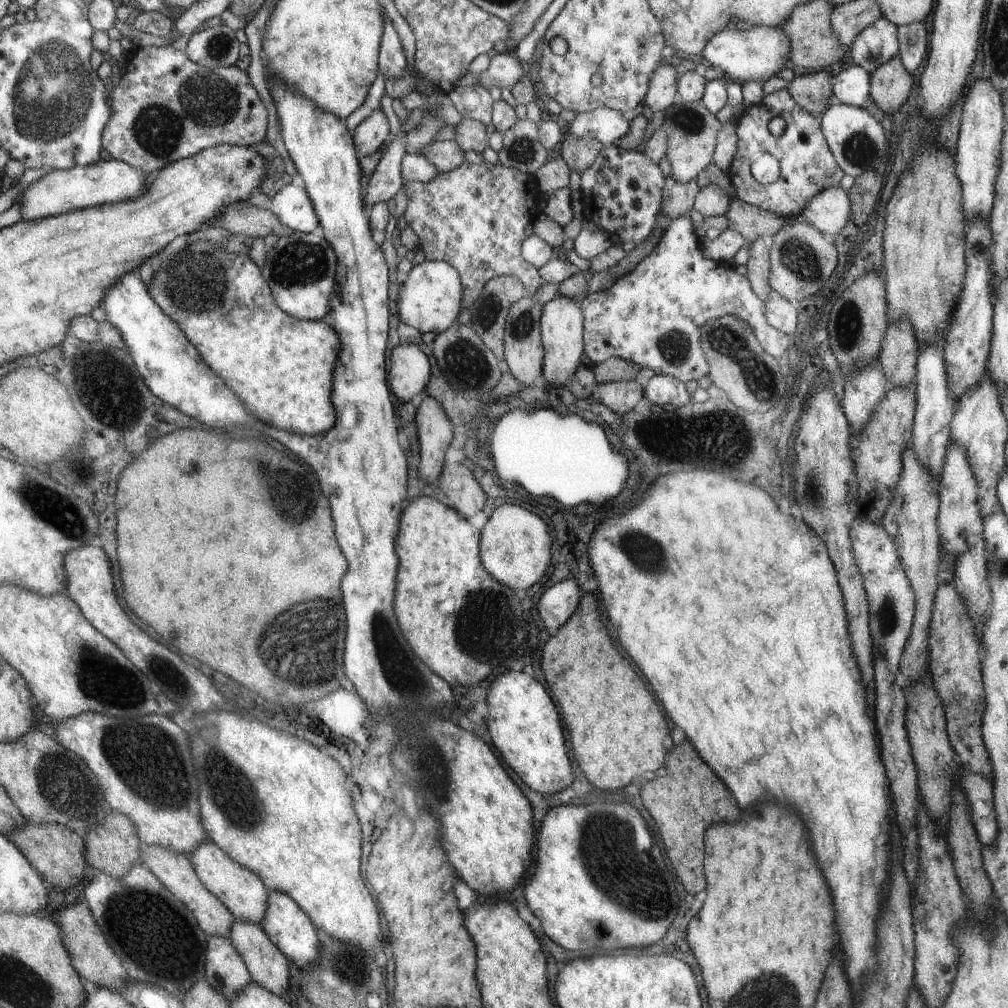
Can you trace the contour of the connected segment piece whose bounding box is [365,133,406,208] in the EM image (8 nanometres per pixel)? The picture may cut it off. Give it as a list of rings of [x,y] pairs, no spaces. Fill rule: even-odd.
[[[401,134],[392,136],[381,154],[373,173],[369,176],[366,188],[366,203],[370,206],[380,201],[389,201],[402,188],[404,182],[400,176],[401,159],[405,152]]]

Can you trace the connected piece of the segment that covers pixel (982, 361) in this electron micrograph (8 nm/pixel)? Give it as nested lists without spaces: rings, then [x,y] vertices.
[[[975,216],[971,222],[965,222],[965,276],[960,301],[953,311],[949,331],[944,336],[945,376],[947,376],[949,392],[959,402],[963,392],[969,392],[977,382],[986,376],[988,352],[991,348],[992,332],[992,300],[991,288],[991,252],[989,244],[993,243],[989,221]]]

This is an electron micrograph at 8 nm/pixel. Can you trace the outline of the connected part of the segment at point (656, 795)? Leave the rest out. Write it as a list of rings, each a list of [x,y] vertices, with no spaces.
[[[689,740],[671,744],[664,767],[664,776],[643,780],[645,784],[642,782],[639,796],[664,841],[665,852],[670,866],[675,870],[675,876],[679,878],[683,888],[693,894],[705,888],[705,878],[701,870],[705,831],[715,820],[735,822],[739,818],[739,808],[729,788],[701,760]]]

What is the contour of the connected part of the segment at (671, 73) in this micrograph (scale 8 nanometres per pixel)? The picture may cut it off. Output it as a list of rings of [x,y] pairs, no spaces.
[[[661,64],[661,68],[657,68],[652,80],[649,80],[649,90],[645,94],[645,100],[642,100],[643,105],[653,113],[666,109],[676,102],[676,90],[677,75],[673,64]]]

